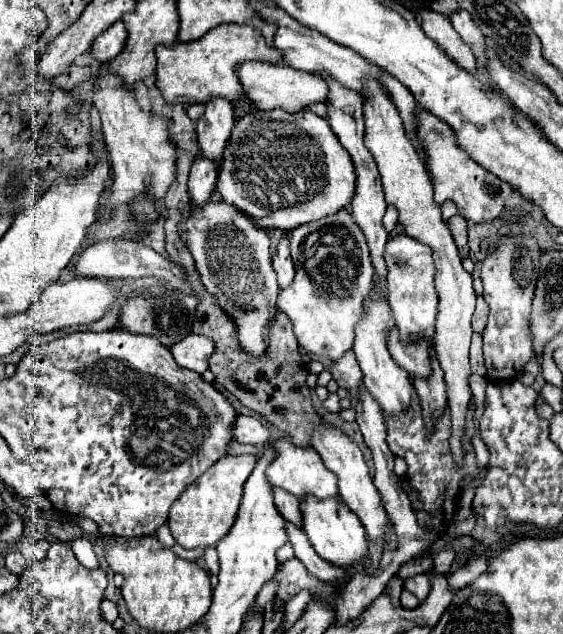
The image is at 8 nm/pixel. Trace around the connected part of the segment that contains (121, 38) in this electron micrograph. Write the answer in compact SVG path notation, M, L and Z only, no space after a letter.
M118 20L102 36L96 38L96 42L90 48L90 58L102 64L114 58L114 54L118 54L124 48L124 44L126 44L126 28L124 28L124 22Z

